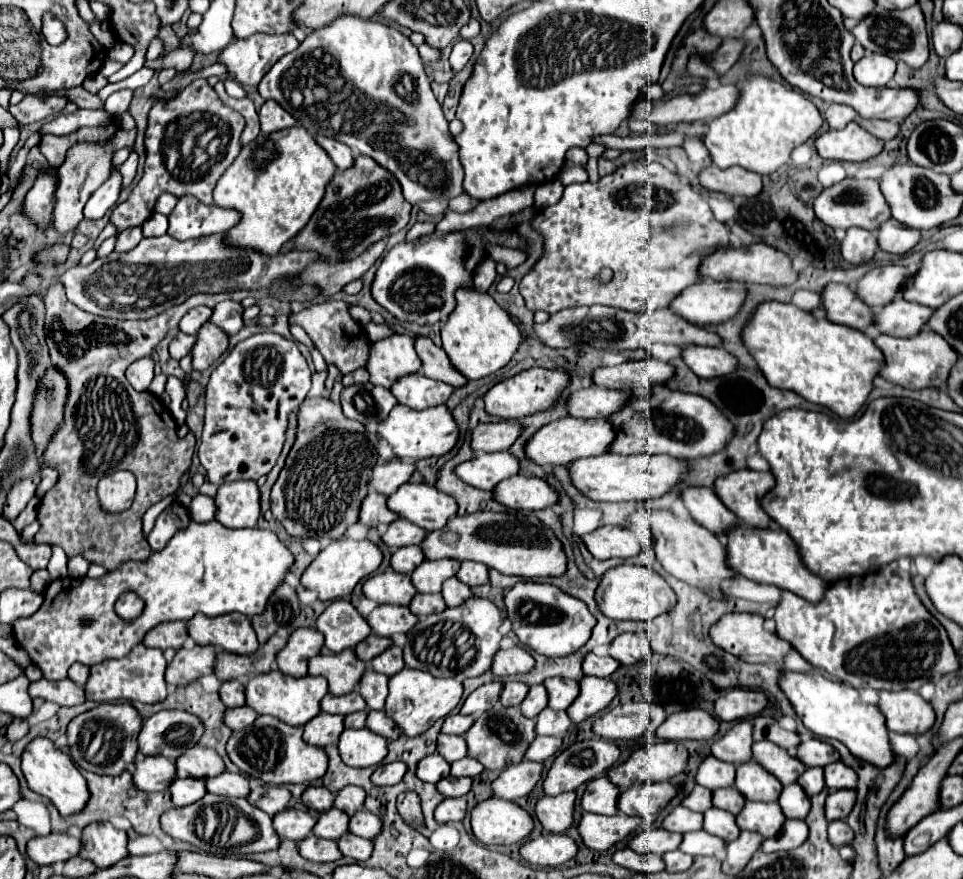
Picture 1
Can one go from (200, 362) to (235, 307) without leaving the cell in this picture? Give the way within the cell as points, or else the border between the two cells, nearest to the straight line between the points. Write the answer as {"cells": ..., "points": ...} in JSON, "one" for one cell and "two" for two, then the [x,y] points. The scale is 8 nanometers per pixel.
{"cells":"two","points":[[210,321],[212,323],[215,323],[220,329],[223,329],[230,337]]}

